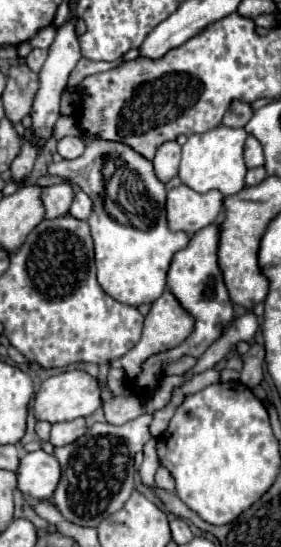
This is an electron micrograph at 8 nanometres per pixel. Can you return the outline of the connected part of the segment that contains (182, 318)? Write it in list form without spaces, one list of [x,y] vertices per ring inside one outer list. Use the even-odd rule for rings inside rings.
[[[166,289],[166,291],[162,293],[162,297],[152,303],[152,309],[150,309],[150,313],[148,313],[146,319],[144,319],[144,333],[142,333],[142,339],[138,341],[138,345],[136,345],[130,353],[126,353],[126,355],[120,357],[118,361],[114,361],[114,367],[126,369],[128,379],[134,381],[134,379],[138,377],[138,373],[142,373],[142,365],[144,365],[144,361],[146,361],[148,357],[178,347],[182,341],[186,341],[186,337],[192,333],[192,329],[194,329],[194,317],[192,317],[192,315],[178,303],[178,299]]]

